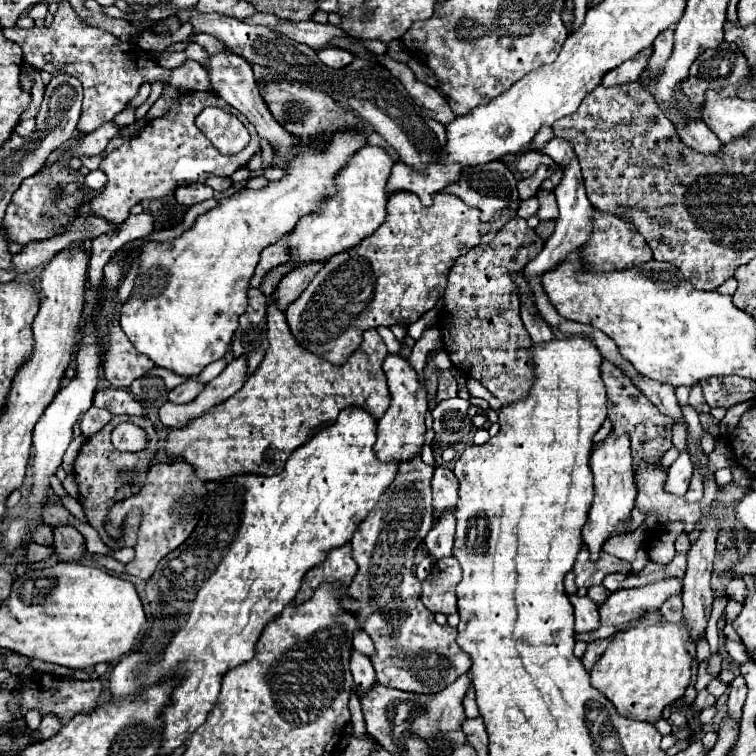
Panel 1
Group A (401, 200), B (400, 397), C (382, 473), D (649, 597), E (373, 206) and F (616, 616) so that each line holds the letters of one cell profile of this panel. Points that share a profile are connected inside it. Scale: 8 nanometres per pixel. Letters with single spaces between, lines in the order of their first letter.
A
B
C
D F
E

